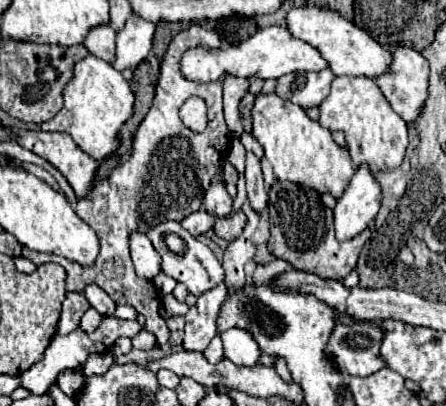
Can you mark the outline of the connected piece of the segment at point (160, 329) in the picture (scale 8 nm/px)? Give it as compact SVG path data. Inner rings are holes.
M191 25L189 29L177 33L161 63L153 105L135 133L131 159L123 165L117 165L109 175L109 179L101 181L87 199L79 199L75 205L75 211L79 215L87 215L81 219L87 225L91 225L101 239L97 265L93 265L93 269L83 269L81 265L73 265L73 261L65 261L63 257L53 257L53 255L47 257L43 253L31 253L25 245L21 247L21 253L27 259L31 259L35 265L47 261L63 265L67 271L67 291L81 293L87 285L95 283L115 301L115 305L131 305L137 313L145 315L143 329L157 337L159 347L169 341L169 329L165 325L165 319L159 315L159 293L155 285L135 275L129 255L129 237L133 233L147 233L151 227L163 223L163 219L181 221L187 215L199 211L203 203L203 195L213 175L217 173L217 165L219 161L225 159L231 143L231 133L225 125L223 103L221 103L223 77L211 83L201 83L201 81L185 79L181 75L181 63L179 63L181 55L191 47L221 49L221 39L215 31L207 31L201 25ZM193 95L203 97L207 103L208 125L203 133L193 133L179 119L181 105ZM201 177L203 177L203 195L201 195Z

